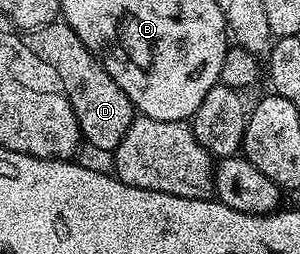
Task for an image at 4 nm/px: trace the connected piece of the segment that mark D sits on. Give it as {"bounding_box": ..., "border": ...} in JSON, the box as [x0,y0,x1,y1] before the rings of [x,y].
{"bounding_box":[33,19,135,149],"border":[[[58,19],[42,27],[37,32],[37,37],[33,37],[33,49],[37,49],[37,53],[41,53],[45,61],[53,61],[56,69],[61,69],[71,107],[77,108],[77,117],[81,117],[81,125],[85,125],[82,138],[95,147],[117,149],[135,116],[131,99],[127,99],[123,87],[119,87],[119,83],[111,79],[109,72],[64,20]]]}

